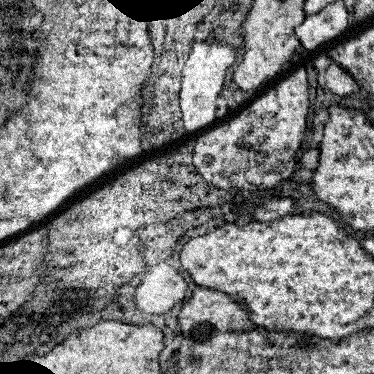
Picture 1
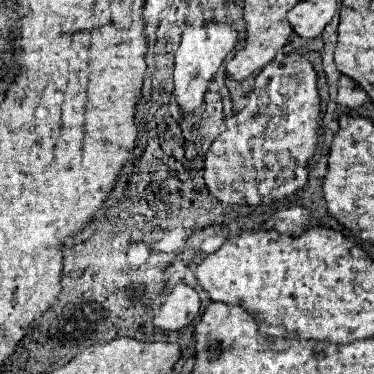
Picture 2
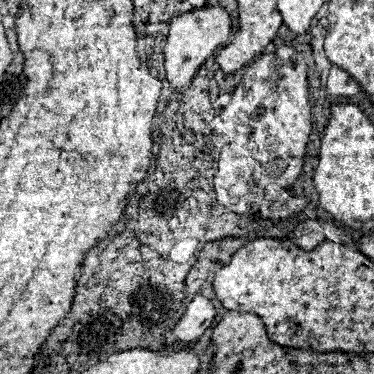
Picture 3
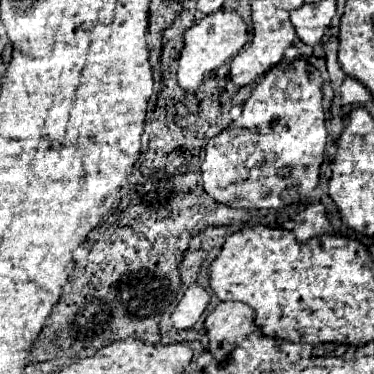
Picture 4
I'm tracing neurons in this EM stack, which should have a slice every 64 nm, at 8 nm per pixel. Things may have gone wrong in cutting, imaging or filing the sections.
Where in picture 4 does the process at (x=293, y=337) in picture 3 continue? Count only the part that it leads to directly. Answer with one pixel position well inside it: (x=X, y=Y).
(x=332, y=291)

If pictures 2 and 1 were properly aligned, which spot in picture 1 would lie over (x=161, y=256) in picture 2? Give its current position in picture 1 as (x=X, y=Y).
(x=148, y=237)

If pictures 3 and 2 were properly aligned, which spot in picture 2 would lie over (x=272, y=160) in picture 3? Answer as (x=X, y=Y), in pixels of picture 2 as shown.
(x=284, y=170)

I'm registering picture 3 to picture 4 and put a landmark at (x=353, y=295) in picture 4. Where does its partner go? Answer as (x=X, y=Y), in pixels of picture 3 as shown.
(x=365, y=305)

